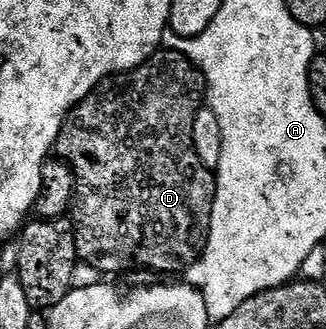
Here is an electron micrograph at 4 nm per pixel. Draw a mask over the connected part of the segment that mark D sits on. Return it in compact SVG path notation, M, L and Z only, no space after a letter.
M160 49L147 62L132 71L111 75L94 87L63 121L63 128L57 137L54 150L64 164L75 174L75 202L73 222L79 262L88 263L104 276L119 275L122 271L179 271L186 272L203 255L207 247L207 234L211 228L211 214L215 200L216 172L201 163L193 141L194 118L205 103L206 83L195 62L177 49Z

